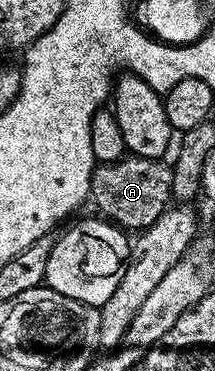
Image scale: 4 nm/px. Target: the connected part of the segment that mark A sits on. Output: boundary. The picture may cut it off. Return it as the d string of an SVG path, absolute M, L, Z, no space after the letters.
M126 156L117 162L103 162L93 167L89 198L101 211L102 219L127 232L146 230L170 205L173 198L173 172L168 161L160 158Z

